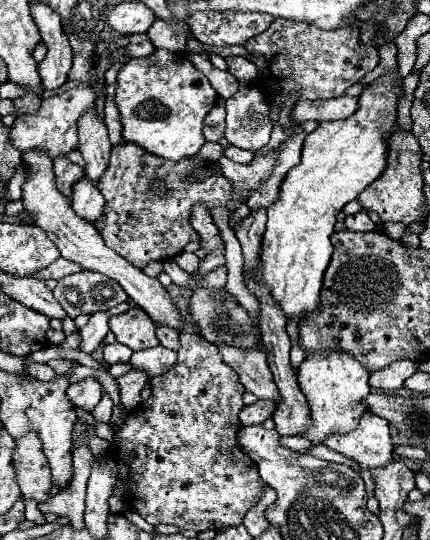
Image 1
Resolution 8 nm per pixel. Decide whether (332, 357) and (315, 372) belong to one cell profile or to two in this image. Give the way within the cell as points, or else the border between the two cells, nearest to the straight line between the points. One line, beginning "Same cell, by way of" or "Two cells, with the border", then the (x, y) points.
Same cell, by way of (333, 376)

